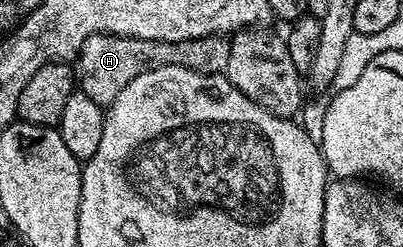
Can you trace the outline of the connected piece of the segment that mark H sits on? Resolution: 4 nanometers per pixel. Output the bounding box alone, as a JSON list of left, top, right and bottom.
[76,35,230,108]

